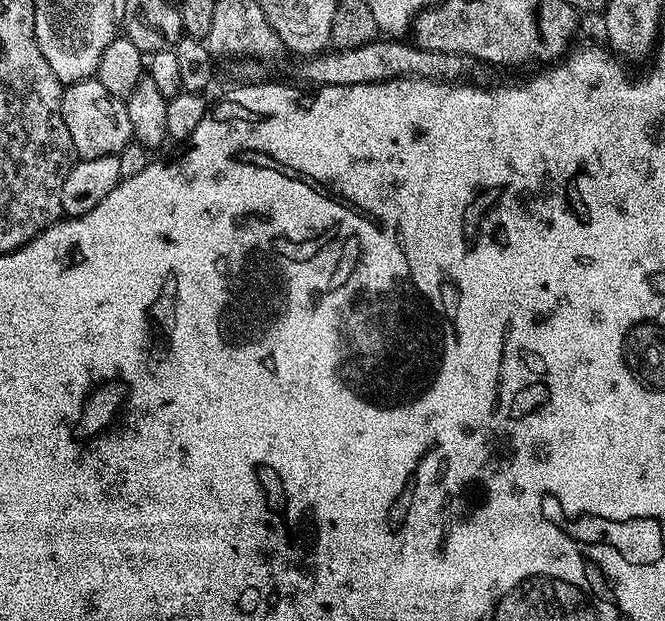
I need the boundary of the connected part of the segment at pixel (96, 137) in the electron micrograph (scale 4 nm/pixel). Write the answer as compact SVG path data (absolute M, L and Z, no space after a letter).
M98 79L76 80L64 88L62 118L66 118L66 130L70 130L74 150L81 160L115 156L127 144L133 143L127 103L121 97L110 94L110 90L106 90Z

